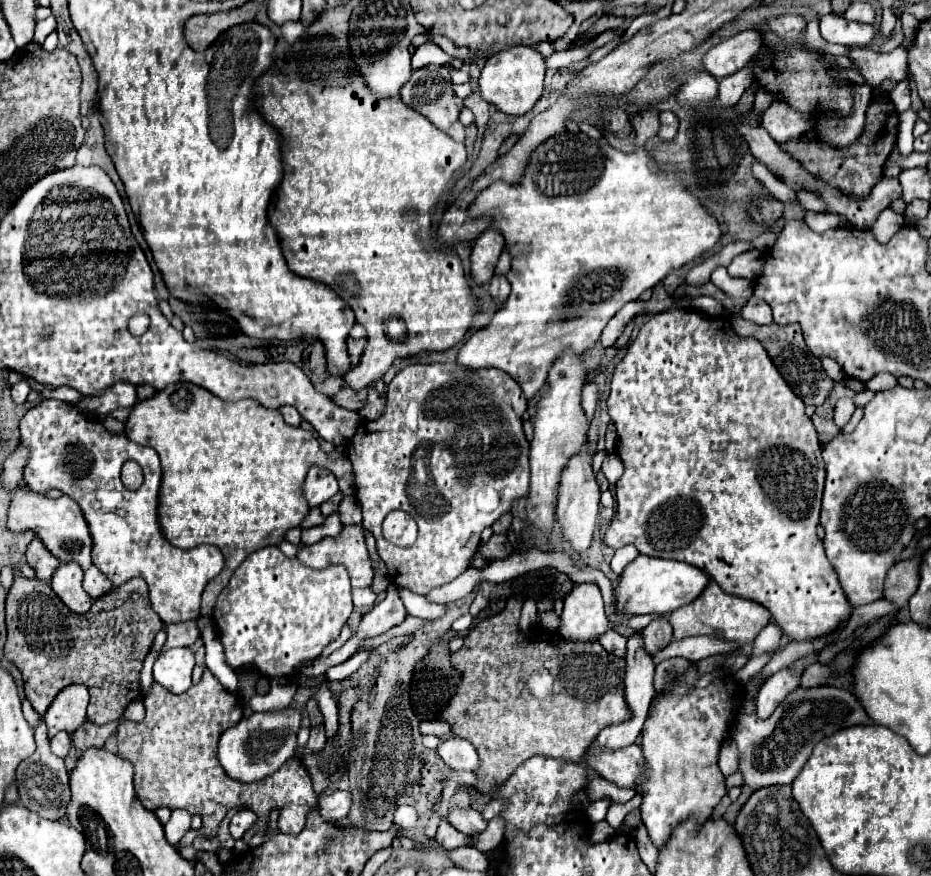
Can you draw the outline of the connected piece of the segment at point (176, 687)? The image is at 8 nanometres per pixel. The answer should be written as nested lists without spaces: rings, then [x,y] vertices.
[[[170,648],[160,652],[154,662],[154,680],[166,690],[182,694],[192,684],[192,668],[194,654],[188,648]]]

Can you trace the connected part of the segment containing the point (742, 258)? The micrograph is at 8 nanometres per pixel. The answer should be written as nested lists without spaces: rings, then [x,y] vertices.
[[[746,252],[736,256],[730,266],[728,266],[728,274],[734,278],[748,278],[754,280],[762,274],[762,252]]]

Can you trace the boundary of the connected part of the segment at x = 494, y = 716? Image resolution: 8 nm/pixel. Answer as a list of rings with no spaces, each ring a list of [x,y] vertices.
[[[510,598],[500,614],[486,618],[472,628],[464,638],[462,650],[452,654],[452,666],[462,674],[462,682],[448,702],[448,708],[442,712],[442,720],[450,722],[452,732],[476,748],[480,756],[476,790],[482,794],[494,794],[498,786],[502,786],[514,770],[532,756],[546,756],[560,762],[582,762],[586,750],[594,744],[594,738],[602,728],[630,718],[630,706],[626,706],[624,698],[624,658],[608,654],[598,642],[566,642],[556,632],[548,634],[542,626],[532,626],[526,632],[520,632],[520,608],[520,598]]]

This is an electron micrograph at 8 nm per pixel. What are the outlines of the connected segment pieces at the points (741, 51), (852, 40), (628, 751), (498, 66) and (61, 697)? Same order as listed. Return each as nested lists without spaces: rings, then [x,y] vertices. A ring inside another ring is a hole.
[[[744,30],[718,46],[710,48],[704,56],[704,68],[716,78],[722,80],[742,70],[752,56],[762,48],[762,38],[754,30]]]
[[[826,14],[820,20],[820,32],[826,42],[844,44],[844,46],[852,46],[852,48],[868,46],[876,36],[876,28],[872,24],[852,22],[842,16],[836,16],[836,14]]]
[[[632,744],[626,746],[624,750],[600,750],[596,754],[594,748],[588,750],[586,762],[608,782],[616,784],[618,788],[638,788],[638,778],[646,768],[642,746]]]
[[[510,46],[486,60],[480,74],[480,94],[488,104],[494,104],[506,114],[526,114],[540,100],[544,88],[544,56],[532,46]]]
[[[70,684],[58,692],[52,706],[46,710],[44,720],[48,726],[48,734],[56,734],[60,730],[74,732],[86,720],[88,706],[88,690],[82,684]]]

